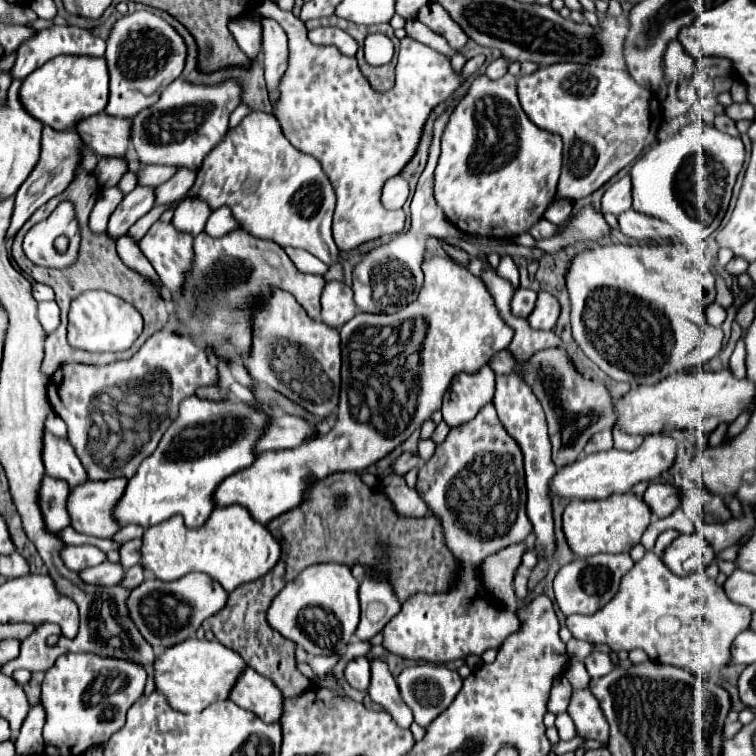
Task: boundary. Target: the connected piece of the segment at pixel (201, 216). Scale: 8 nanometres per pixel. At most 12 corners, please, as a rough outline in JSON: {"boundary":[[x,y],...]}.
{"boundary":[[181,201],[173,225],[199,235],[211,215],[203,201]]}

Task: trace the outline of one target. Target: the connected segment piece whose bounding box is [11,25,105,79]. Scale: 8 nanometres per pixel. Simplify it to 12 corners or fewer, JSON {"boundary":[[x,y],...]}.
{"boundary":[[67,25],[37,31],[15,51],[13,79],[57,55],[103,57],[105,41]]}

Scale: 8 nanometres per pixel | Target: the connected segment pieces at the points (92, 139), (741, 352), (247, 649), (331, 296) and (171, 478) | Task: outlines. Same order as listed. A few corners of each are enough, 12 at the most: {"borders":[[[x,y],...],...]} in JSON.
{"borders":[[[105,113],[75,127],[99,157],[123,157],[129,119]],[[743,341],[731,355],[729,369],[733,377],[745,377]],[[257,581],[229,593],[203,629],[269,677],[283,697],[311,681],[295,643],[271,631]],[[329,281],[321,295],[321,319],[339,329],[353,319],[353,289]],[[185,399],[113,507],[199,527],[255,461],[267,415]]]}

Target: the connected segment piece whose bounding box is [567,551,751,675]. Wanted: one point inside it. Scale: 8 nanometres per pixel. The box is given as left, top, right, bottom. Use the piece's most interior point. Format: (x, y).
(709, 621)

